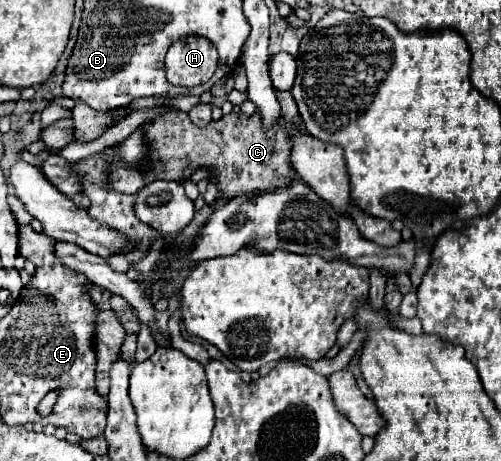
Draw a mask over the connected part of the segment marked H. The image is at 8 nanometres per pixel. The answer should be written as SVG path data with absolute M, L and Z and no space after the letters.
M188 36L168 48L166 76L172 84L204 84L214 76L216 68L218 50L208 42L208 38Z

